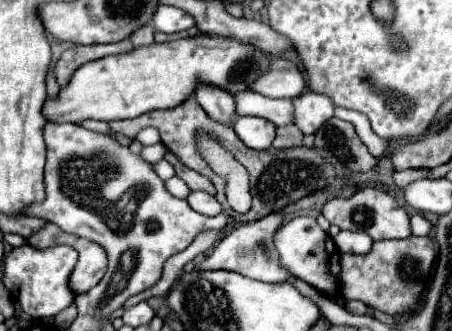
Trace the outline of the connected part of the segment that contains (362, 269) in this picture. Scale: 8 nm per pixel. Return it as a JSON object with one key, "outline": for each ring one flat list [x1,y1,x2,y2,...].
{"outline":[[409,236,403,240,373,242,369,254,341,254,341,294,347,300,361,300,385,314,407,314,419,306,419,294,427,288,433,260,435,250,431,238]]}

